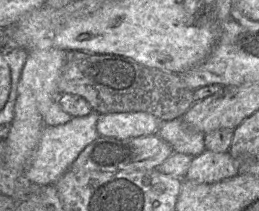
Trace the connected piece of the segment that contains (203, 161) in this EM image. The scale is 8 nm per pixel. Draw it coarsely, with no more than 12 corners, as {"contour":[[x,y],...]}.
{"contour":[[205,150],[185,178],[217,183],[239,174],[229,152]]}

